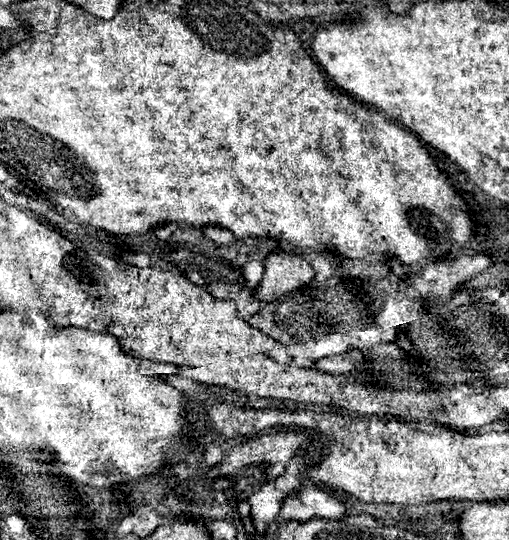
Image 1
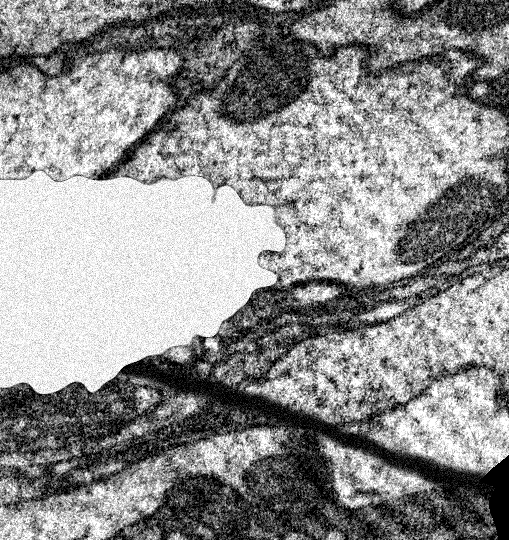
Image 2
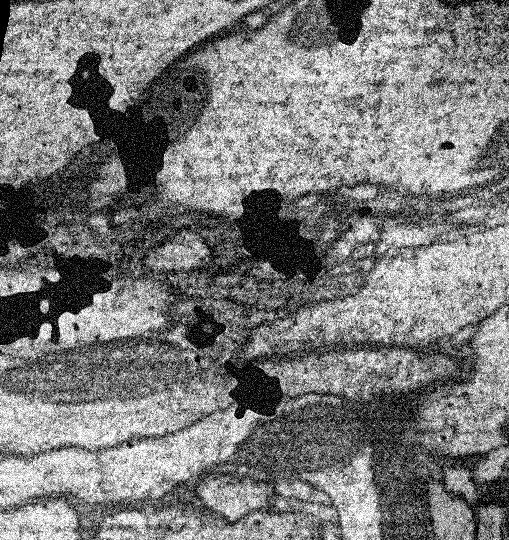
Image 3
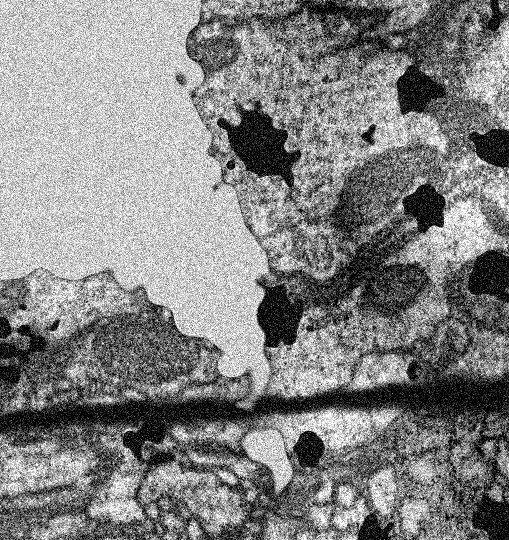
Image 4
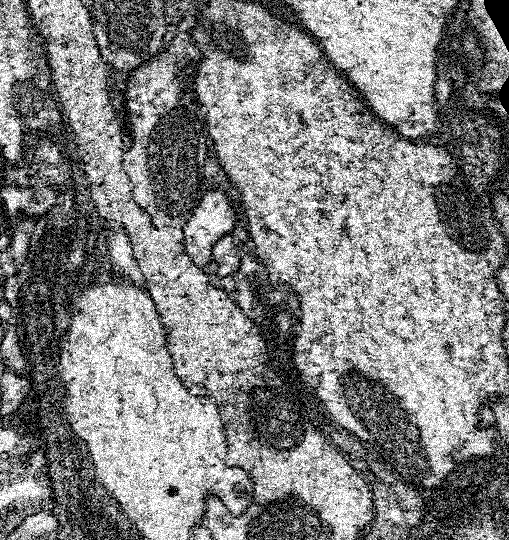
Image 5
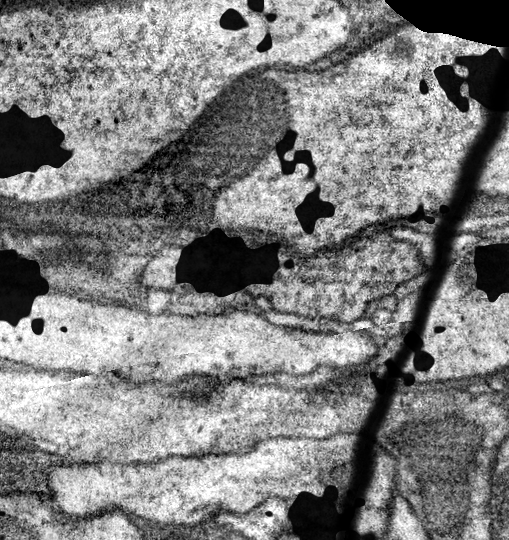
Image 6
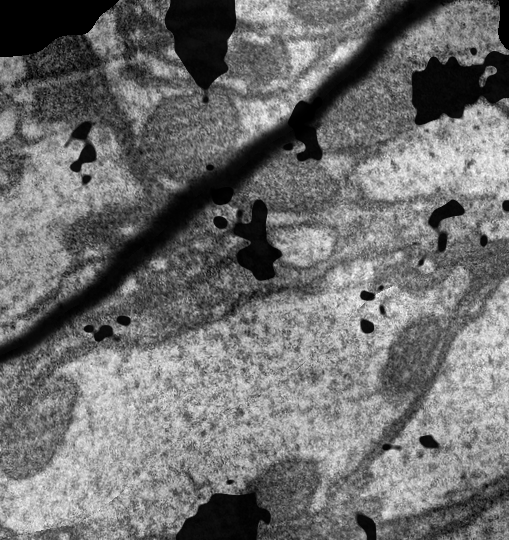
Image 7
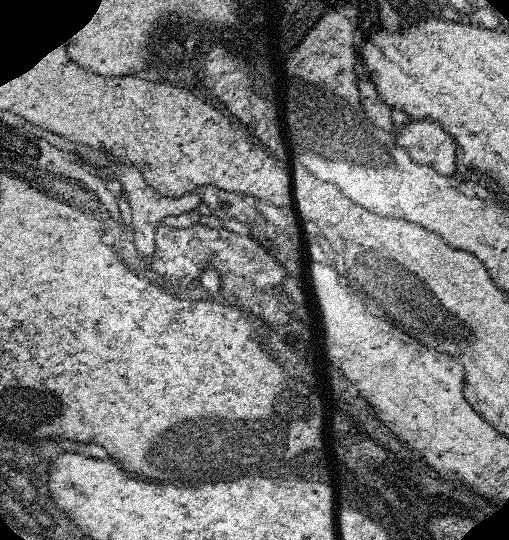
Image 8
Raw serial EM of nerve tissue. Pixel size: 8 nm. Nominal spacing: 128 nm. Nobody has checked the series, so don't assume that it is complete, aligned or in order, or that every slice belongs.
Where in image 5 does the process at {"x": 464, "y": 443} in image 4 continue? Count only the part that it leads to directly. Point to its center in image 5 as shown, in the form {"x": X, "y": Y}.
{"x": 41, "y": 527}

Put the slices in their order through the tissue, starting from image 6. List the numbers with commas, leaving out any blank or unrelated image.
6, 8, 3, 7, 2, 1, 5, 4

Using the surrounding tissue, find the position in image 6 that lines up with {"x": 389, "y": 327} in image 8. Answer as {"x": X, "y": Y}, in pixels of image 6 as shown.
{"x": 167, "y": 366}

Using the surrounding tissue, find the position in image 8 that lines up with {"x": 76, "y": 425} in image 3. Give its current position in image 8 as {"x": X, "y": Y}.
{"x": 486, "y": 297}

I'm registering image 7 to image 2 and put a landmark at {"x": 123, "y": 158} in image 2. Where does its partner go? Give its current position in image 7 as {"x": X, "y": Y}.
{"x": 416, "y": 396}

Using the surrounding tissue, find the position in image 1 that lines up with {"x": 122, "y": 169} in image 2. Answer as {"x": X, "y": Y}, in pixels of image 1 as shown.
{"x": 347, "y": 93}

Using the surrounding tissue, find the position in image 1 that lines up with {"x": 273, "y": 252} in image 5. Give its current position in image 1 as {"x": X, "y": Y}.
{"x": 234, "y": 225}

